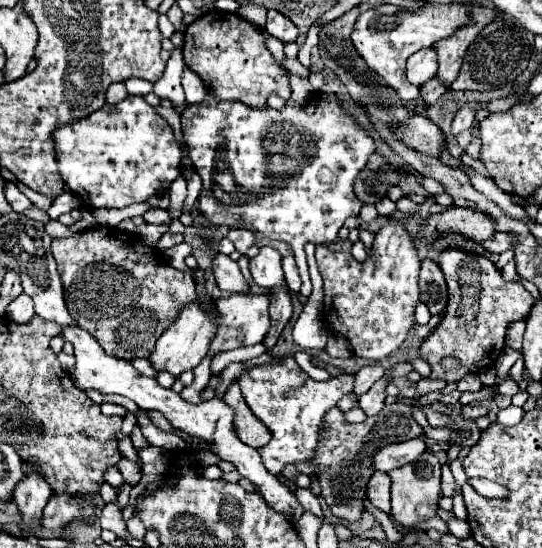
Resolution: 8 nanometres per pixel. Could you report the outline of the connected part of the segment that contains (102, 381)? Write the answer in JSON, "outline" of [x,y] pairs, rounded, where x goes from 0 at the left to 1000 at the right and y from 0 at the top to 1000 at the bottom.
{"outline":[[[137,595],[137,599],[114,599],[111,613],[118,617],[118,624],[129,624],[137,631],[137,650],[140,650],[140,668],[133,675],[133,693],[137,701],[148,708],[148,712],[181,712],[185,719],[221,719],[221,723],[232,723],[240,730],[247,730],[255,737],[255,745],[262,748],[292,748],[306,759],[306,766],[321,777],[321,781],[332,781],[336,788],[347,788],[351,796],[362,796],[376,807],[387,807],[395,810],[387,821],[399,825],[410,839],[421,839],[435,850],[435,858],[465,876],[487,912],[513,934],[528,938],[528,942],[539,942],[550,949],[557,942],[557,923],[550,920],[546,905],[524,887],[513,880],[509,869],[498,869],[498,861],[487,854],[483,839],[480,839],[480,828],[472,818],[461,818],[454,814],[450,807],[439,803],[439,796],[432,792],[432,745],[421,741],[413,730],[402,730],[402,726],[391,726],[384,734],[373,734],[373,737],[347,737],[339,734],[321,712],[310,712],[310,708],[299,708],[284,690],[273,690],[266,682],[258,682],[244,661],[236,657],[221,657],[214,650],[199,650],[192,646],[188,631],[181,628],[181,620],[173,613],[166,613],[162,606],[155,606],[148,595]]]}

